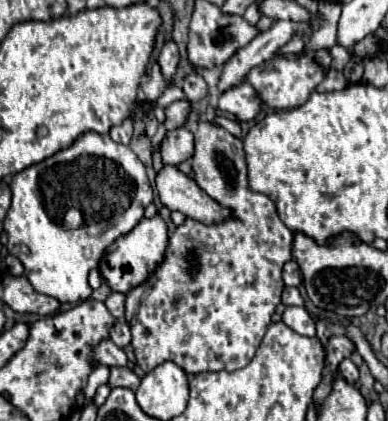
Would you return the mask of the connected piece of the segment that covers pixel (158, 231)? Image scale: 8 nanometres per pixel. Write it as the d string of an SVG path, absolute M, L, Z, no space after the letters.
M155 215L151 219L139 221L139 225L133 231L121 235L111 247L107 247L107 251L99 263L99 271L105 277L111 291L127 293L127 291L139 287L141 283L145 283L149 279L149 275L155 271L155 267L165 259L167 241L169 241L167 225L159 215Z

